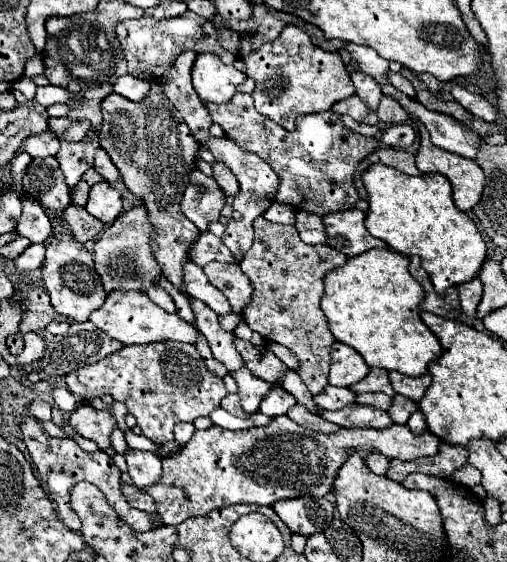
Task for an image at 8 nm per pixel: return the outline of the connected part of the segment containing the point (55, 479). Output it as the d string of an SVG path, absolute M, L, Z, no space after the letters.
M24 417L22 425L20 425L20 431L24 435L24 443L26 443L26 449L36 465L36 471L42 479L42 483L46 485L48 489L48 495L50 499L54 499L58 503L58 515L60 519L64 521L64 525L68 525L72 531L80 531L80 519L76 517L76 513L70 509L68 505L68 497L70 497L70 489L78 483L78 481L88 481L88 483L94 483L108 499L110 507L116 511L116 515L120 517L120 521L124 521L130 529L134 531L150 531L152 525L150 525L150 515L146 515L144 511L138 511L138 509L132 509L128 505L128 501L124 499L122 491L120 491L120 471L118 467L112 463L112 459L104 453L104 451L96 451L96 453L86 453L74 439L56 439L56 437L50 437L42 423L36 421L34 417Z

